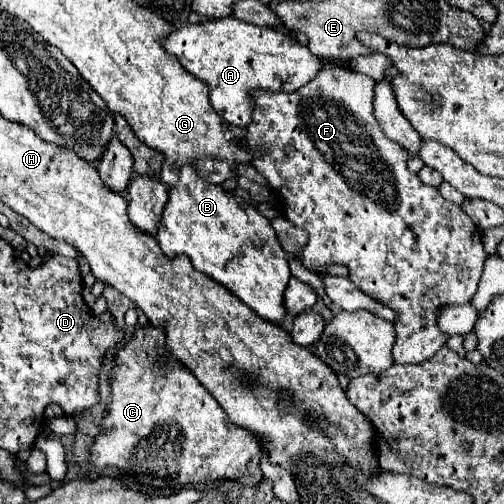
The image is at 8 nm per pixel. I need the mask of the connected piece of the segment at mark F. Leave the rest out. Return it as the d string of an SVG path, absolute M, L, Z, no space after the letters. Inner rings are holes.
M325 66L309 84L305 84L303 88L295 90L295 92L267 92L267 90L257 90L253 92L253 102L255 102L255 108L253 108L253 118L247 126L247 136L245 136L245 142L247 146L255 152L255 160L253 160L253 166L257 168L259 174L263 174L269 182L269 186L285 200L285 216L295 224L295 226L301 226L309 232L309 242L303 250L303 266L309 268L309 270L317 270L317 268L323 268L331 262L337 262L337 264L345 264L349 268L349 280L361 288L365 294L369 294L371 298L383 302L385 306L389 306L391 310L397 312L397 318L395 318L395 344L393 344L393 358L397 364L419 364L423 360L429 360L439 348L445 346L447 338L449 336L443 336L443 332L439 332L439 326L437 326L437 314L439 314L439 308L441 306L447 306L447 304L463 304L463 302L471 302L473 294L477 292L477 284L479 284L479 278L481 278L481 272L483 272L483 262L487 258L487 252L481 244L481 230L471 222L471 218L463 212L461 206L453 204L453 202L447 202L437 188L433 186L425 186L417 174L409 172L407 168L407 160L409 160L409 152L405 148L401 148L399 144L395 144L393 140L389 140L377 118L373 116L373 92L375 88L375 80L371 80L369 76L363 76L363 74L355 74L351 70L343 70L343 68L335 68L335 66Z

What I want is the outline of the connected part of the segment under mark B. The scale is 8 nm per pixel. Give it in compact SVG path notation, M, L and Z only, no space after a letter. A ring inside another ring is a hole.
M189 164L181 168L177 184L169 188L169 202L163 208L155 238L167 256L189 256L195 270L229 288L261 318L277 324L283 322L283 292L291 270L289 256L277 242L269 220L253 206L243 206L221 185L205 182Z

